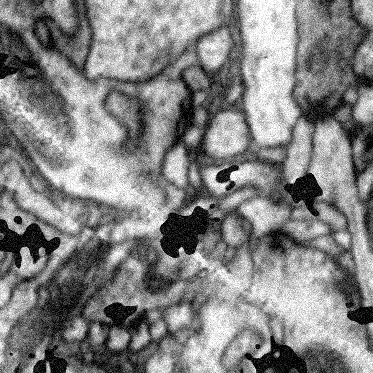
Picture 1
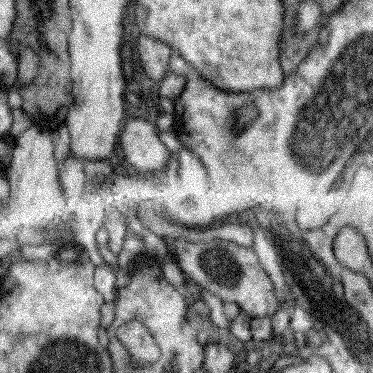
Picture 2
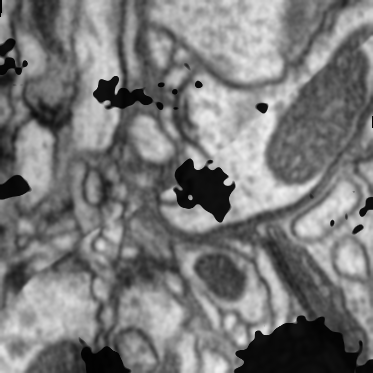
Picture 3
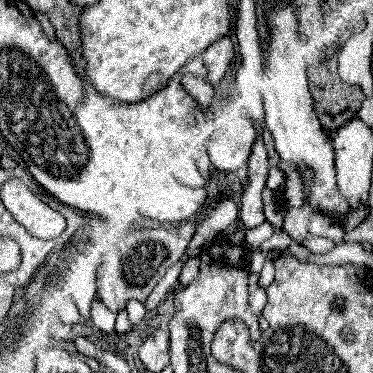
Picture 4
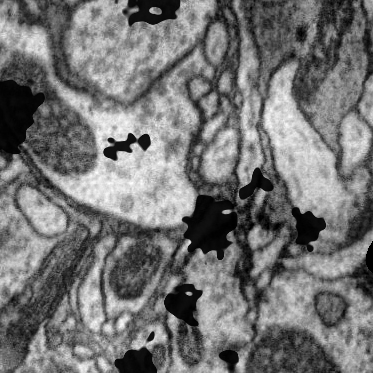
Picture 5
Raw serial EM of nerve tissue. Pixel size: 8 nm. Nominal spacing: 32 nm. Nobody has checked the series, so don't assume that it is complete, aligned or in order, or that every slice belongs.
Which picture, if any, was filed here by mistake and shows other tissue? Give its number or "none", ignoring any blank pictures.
none

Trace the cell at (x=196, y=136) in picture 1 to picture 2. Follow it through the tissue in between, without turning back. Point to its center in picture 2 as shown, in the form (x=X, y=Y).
(x=172, y=144)

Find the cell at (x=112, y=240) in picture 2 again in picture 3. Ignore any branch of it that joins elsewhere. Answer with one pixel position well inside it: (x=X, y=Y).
(x=113, y=230)

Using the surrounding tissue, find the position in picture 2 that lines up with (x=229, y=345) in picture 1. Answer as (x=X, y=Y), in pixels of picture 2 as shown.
(x=150, y=337)

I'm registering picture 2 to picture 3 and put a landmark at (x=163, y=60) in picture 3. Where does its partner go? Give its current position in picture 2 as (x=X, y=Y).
(x=161, y=68)

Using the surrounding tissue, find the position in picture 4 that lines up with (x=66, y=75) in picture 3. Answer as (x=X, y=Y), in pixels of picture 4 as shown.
(x=321, y=79)

